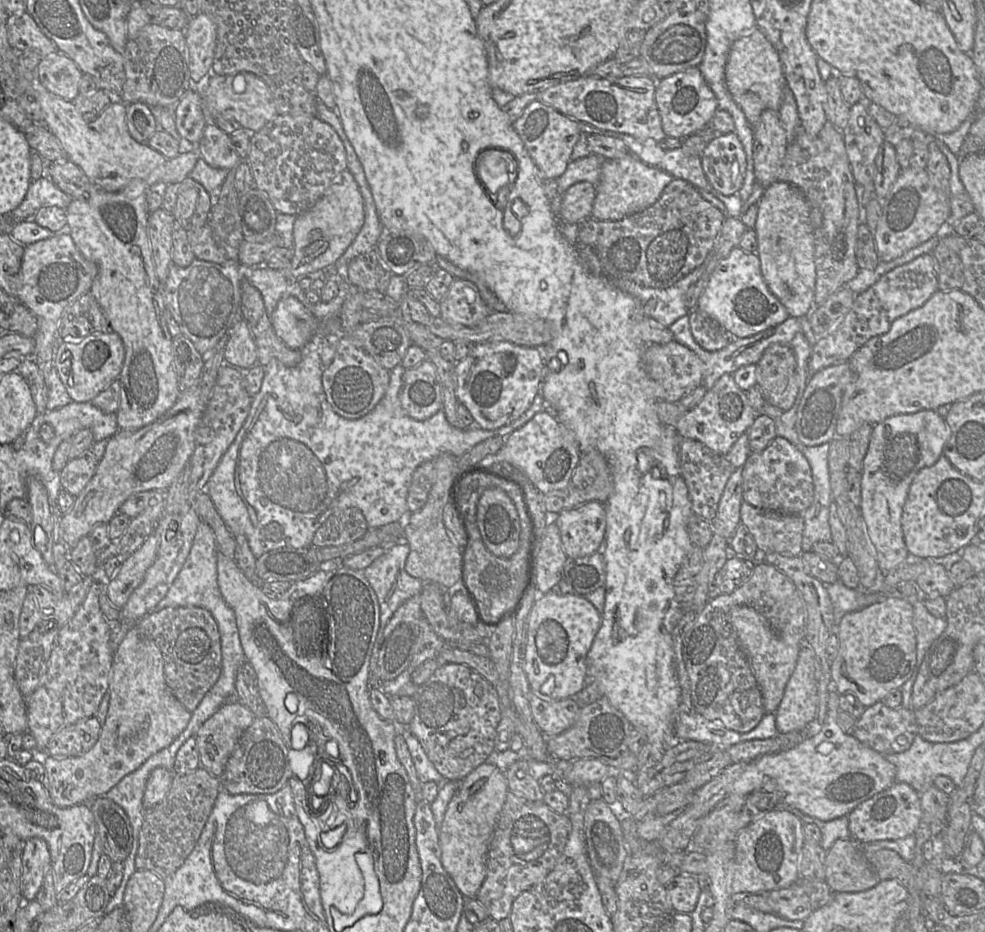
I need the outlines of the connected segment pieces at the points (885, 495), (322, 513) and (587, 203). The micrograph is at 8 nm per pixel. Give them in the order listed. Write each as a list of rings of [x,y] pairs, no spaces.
[[[934,410],[890,416],[883,422],[872,426],[869,446],[861,471],[860,513],[867,529],[868,548],[871,552],[874,552],[875,548],[878,566],[884,574],[902,563],[910,554],[905,545],[901,526],[901,516],[910,485],[920,469],[934,465],[943,455],[944,446],[950,435],[951,431],[945,418]]]
[[[313,336],[312,339],[300,350],[301,361],[295,367],[287,367],[277,360],[271,360],[268,364],[263,366],[264,377],[261,388],[252,397],[249,414],[241,429],[237,433],[234,441],[221,458],[207,483],[207,493],[210,496],[216,511],[224,521],[227,529],[230,531],[231,535],[244,535],[252,553],[256,558],[260,557],[267,551],[284,546],[292,547],[294,549],[314,546],[312,544],[313,537],[319,527],[331,515],[346,508],[356,507],[360,509],[363,512],[370,528],[377,528],[389,523],[398,522],[402,515],[409,511],[407,504],[408,491],[413,473],[419,465],[426,461],[433,461],[443,453],[449,453],[459,457],[484,440],[495,436],[508,436],[510,433],[527,423],[535,414],[540,411],[547,410],[546,402],[543,396],[538,393],[533,403],[525,413],[510,424],[502,426],[498,429],[488,430],[483,428],[456,428],[449,423],[442,409],[426,420],[416,420],[407,413],[401,404],[400,394],[403,386],[403,373],[406,368],[400,364],[390,372],[389,386],[382,399],[372,411],[358,419],[345,418],[333,410],[327,401],[323,389],[322,374],[325,368],[323,367],[321,357],[319,358],[319,347],[324,338],[325,336]]]
[[[583,181],[571,185],[563,195],[560,218],[563,223],[580,225],[591,218],[596,187]]]

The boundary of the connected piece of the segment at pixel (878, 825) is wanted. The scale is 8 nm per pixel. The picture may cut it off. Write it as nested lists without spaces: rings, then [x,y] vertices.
[[[894,782],[886,790],[859,804],[847,815],[851,836],[861,843],[905,838],[915,833],[922,817],[920,793],[903,782]]]

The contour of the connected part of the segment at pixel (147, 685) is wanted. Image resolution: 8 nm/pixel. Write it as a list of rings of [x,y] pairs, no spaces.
[[[136,626],[128,630],[113,652],[108,692],[110,700],[107,716],[95,745],[80,756],[57,759],[48,755],[44,760],[44,786],[57,807],[66,808],[106,795],[123,777],[138,769],[150,756],[168,747],[184,731],[191,718],[191,713],[177,700],[166,683],[161,650],[154,641],[141,636]]]

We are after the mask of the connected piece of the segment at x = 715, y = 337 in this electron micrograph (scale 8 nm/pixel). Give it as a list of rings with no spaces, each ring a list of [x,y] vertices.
[[[694,309],[687,316],[695,342],[706,351],[717,351],[730,343],[728,332],[708,314]]]

